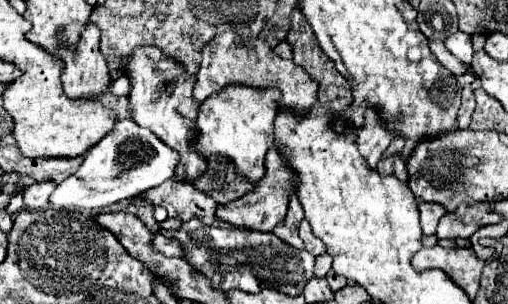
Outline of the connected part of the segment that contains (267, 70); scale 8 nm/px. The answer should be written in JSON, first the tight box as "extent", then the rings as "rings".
{"extent":[194,33,318,119],"rings":[[[234,33],[216,35],[202,51],[202,63],[194,85],[194,99],[204,103],[206,97],[220,93],[228,85],[248,85],[248,87],[278,87],[282,93],[280,105],[284,111],[294,113],[298,119],[306,117],[306,111],[318,101],[318,83],[292,59],[278,57],[264,39],[256,39],[254,43],[242,43]]]}

